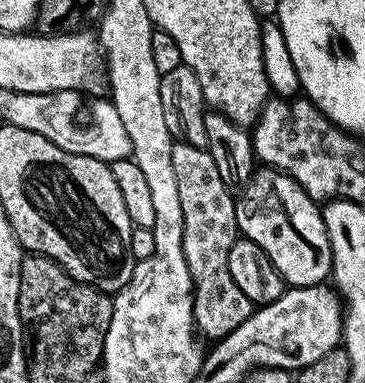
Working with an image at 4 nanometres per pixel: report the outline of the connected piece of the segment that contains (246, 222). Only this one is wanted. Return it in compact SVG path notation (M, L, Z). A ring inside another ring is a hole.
M268 167L254 168L253 177L240 190L235 197L237 210L235 219L237 220L238 234L244 240L255 243L263 247L271 259L271 263L279 271L279 275L289 287L307 287L308 285L322 284L330 276L333 256L331 255L331 243L327 235L325 220L321 214L322 206L295 183L285 173L280 173L277 169Z

